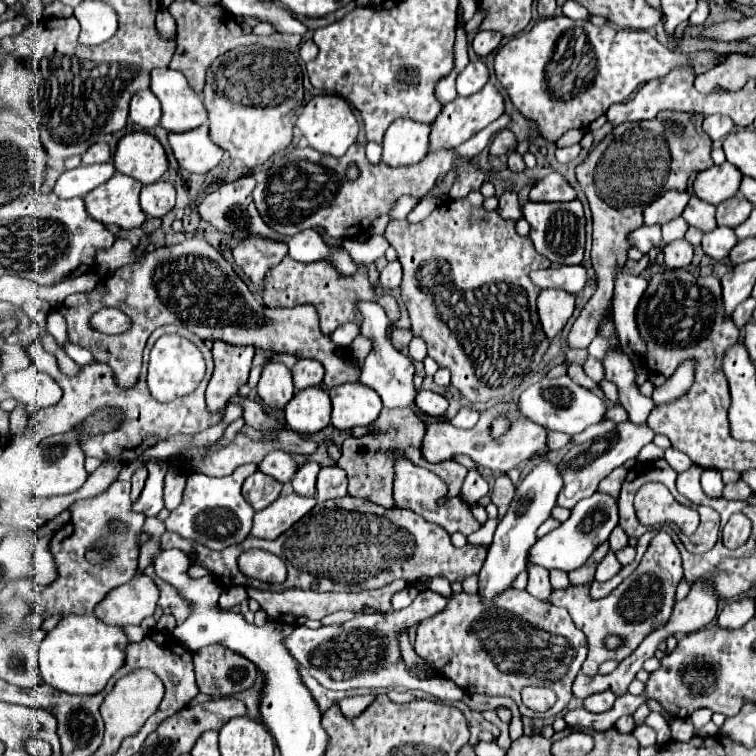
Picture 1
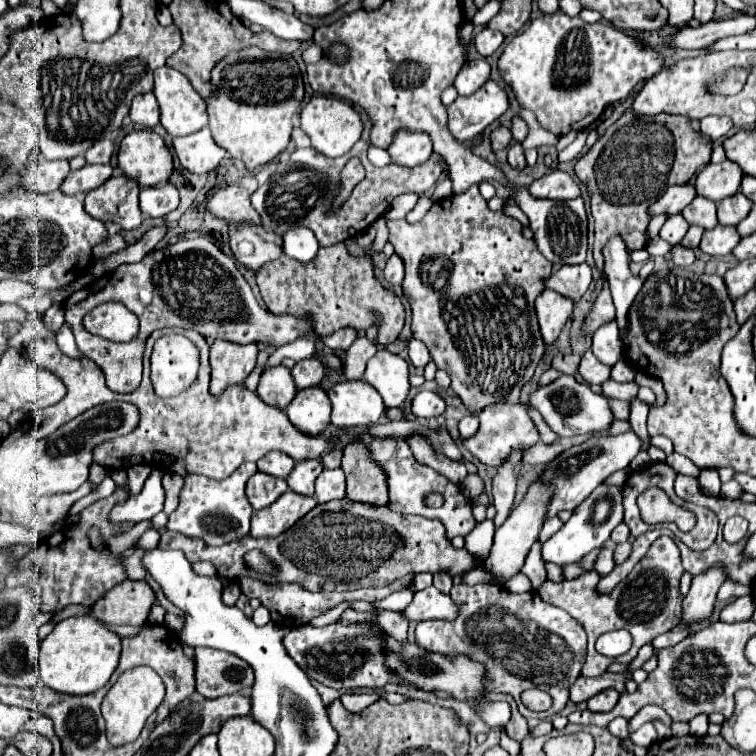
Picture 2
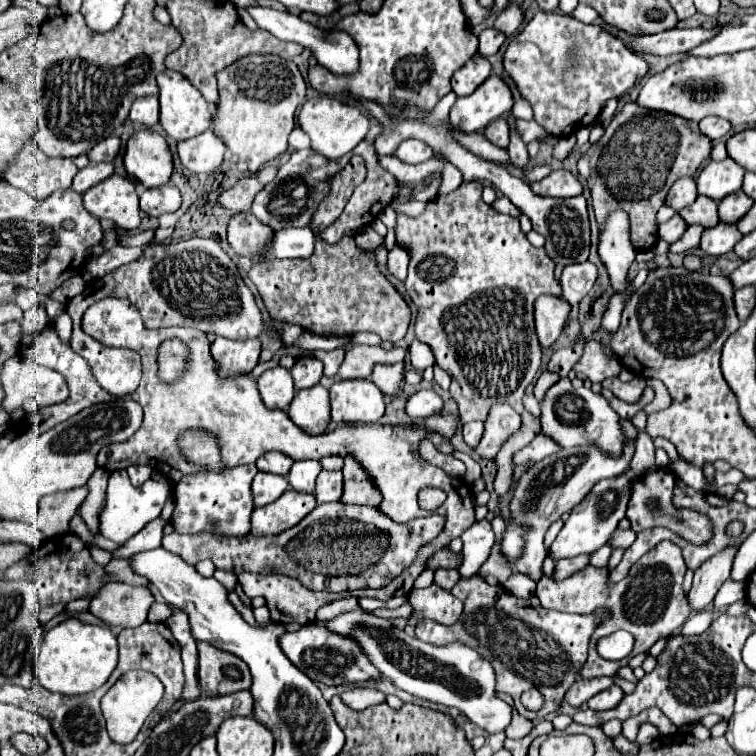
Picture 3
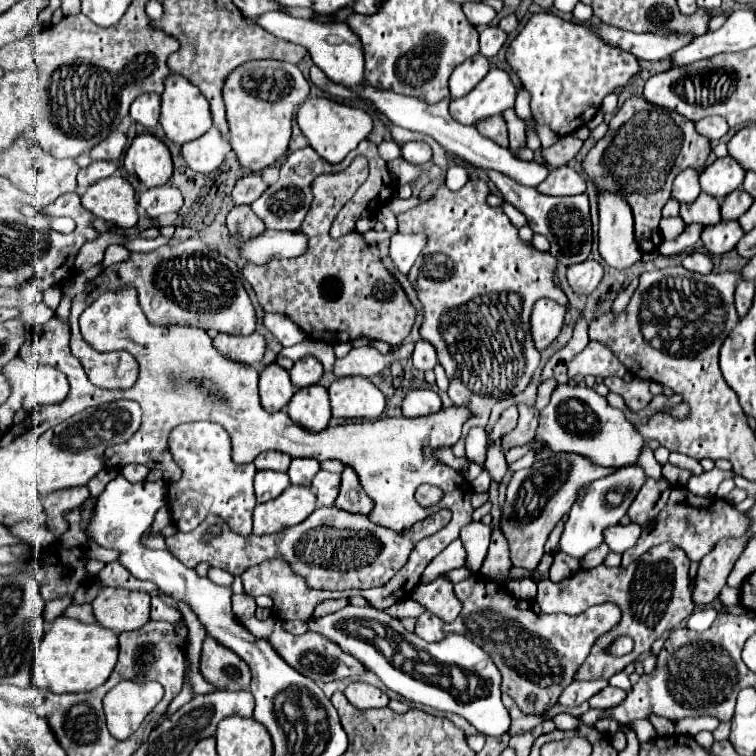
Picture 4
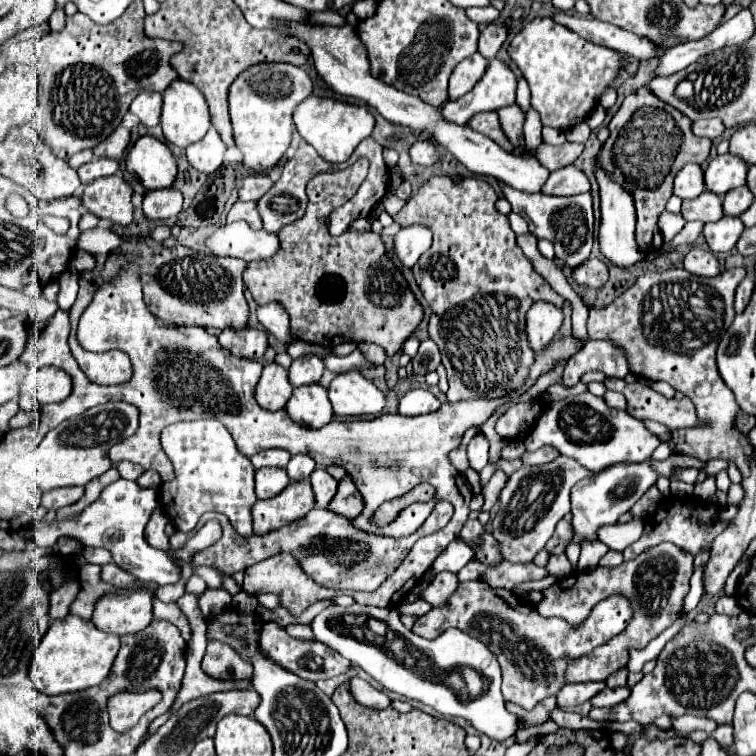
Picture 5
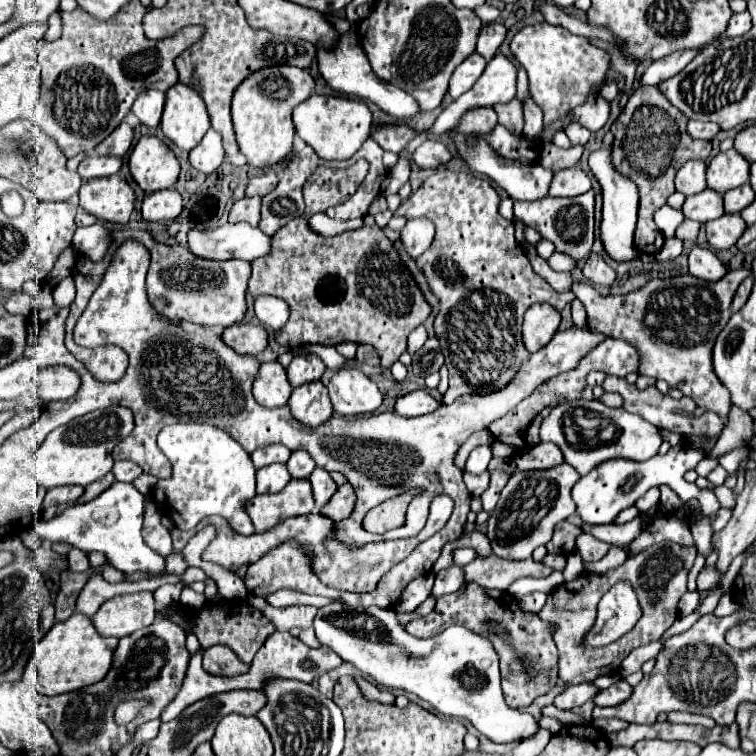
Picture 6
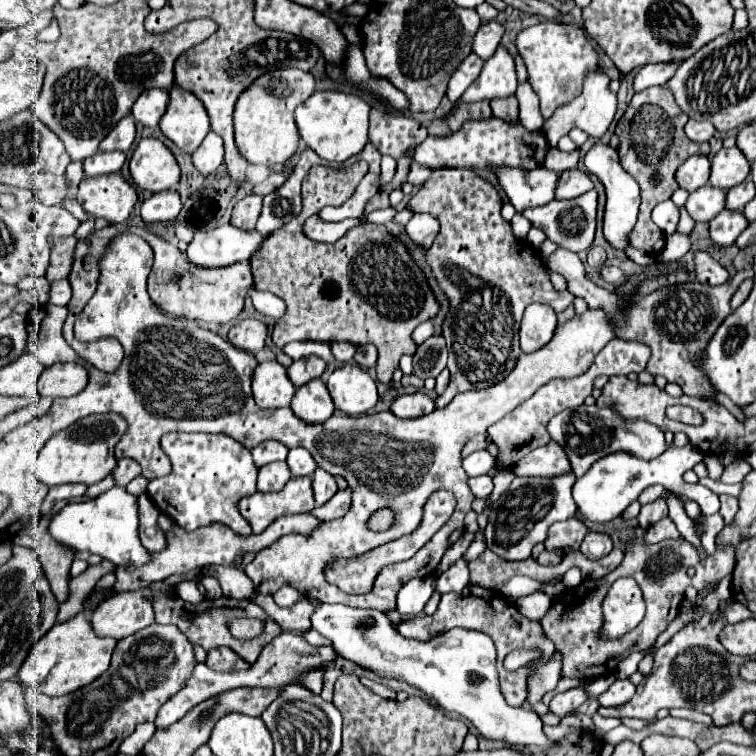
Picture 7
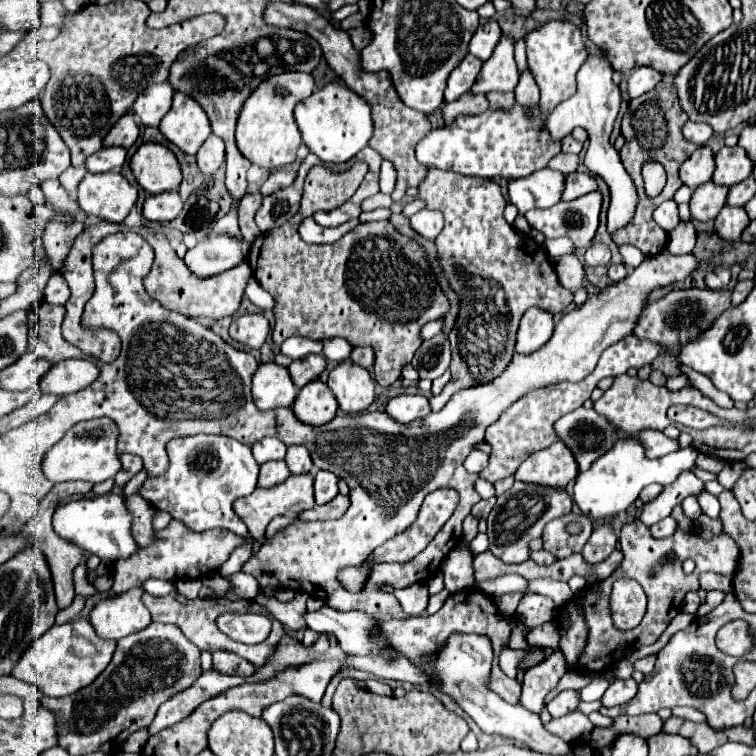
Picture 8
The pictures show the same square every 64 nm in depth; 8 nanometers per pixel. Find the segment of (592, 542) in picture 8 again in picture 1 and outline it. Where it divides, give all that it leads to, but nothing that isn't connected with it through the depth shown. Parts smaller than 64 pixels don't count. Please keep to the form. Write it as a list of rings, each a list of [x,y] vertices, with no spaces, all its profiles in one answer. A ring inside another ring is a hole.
[[[610,550],[610,552],[604,556],[604,560],[598,564],[598,568],[596,568],[596,576],[594,576],[594,578],[596,578],[598,582],[606,582],[606,580],[610,580],[620,568],[622,568],[620,562],[616,560],[614,552]]]

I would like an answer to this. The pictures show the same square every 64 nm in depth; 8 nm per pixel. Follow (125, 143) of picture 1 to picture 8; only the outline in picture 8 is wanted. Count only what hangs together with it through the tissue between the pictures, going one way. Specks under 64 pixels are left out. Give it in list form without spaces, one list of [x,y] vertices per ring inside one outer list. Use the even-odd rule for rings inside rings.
[[[144,142],[132,156],[130,168],[136,182],[148,194],[178,190],[182,182],[180,164],[174,152],[158,142]]]

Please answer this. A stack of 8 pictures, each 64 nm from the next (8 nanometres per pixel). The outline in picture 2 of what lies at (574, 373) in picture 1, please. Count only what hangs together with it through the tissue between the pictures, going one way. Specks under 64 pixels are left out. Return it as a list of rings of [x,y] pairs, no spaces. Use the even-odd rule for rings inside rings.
[[[556,354],[552,360],[552,368],[560,370],[560,374],[570,374],[570,376],[574,376],[578,364],[580,364],[580,354]]]

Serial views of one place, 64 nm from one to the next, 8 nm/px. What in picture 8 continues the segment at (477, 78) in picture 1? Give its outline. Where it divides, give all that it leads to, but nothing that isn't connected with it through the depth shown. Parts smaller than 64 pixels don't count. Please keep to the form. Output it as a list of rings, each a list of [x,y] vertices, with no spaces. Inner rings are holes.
[[[466,54],[466,58],[460,62],[460,66],[456,66],[452,70],[452,74],[448,76],[448,86],[446,86],[446,102],[454,102],[456,98],[460,98],[464,92],[468,92],[478,76],[482,68],[482,60]]]

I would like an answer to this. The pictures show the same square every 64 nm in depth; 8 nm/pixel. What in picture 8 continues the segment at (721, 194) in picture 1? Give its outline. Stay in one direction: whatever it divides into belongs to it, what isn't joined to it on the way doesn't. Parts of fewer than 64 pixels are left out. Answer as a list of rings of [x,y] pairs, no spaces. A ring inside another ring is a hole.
[[[724,146],[716,154],[716,172],[712,180],[720,186],[734,186],[744,178],[748,178],[752,174],[752,168],[754,168],[754,162],[748,158],[744,148]]]

